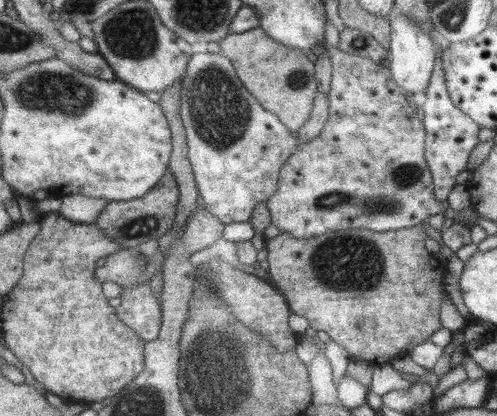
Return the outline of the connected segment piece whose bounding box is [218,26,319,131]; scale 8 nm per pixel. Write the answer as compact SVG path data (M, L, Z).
M259 26L240 34L231 32L218 44L222 44L222 52L232 61L244 88L258 98L266 110L274 112L291 131L302 128L310 118L316 92L319 92L315 64L308 60L306 52L278 44Z

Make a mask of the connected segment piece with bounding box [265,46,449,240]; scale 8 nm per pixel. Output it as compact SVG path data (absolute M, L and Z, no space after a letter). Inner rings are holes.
M327 46L327 49L332 61L331 90L328 93L330 101L329 117L325 122L326 126L324 126L322 132L320 132L314 140L297 146L296 151L282 165L276 192L265 202L270 209L271 222L274 223L281 232L287 232L298 240L306 240L308 238L322 236L327 232L352 228L366 228L366 230L374 230L374 232L400 230L402 228L416 226L418 223L424 223L433 214L443 214L444 211L449 208L449 204L447 200L440 204L435 199L433 193L433 176L425 158L426 129L423 122L420 121L415 108L412 106L412 99L404 94L402 90L398 88L398 84L392 80L390 68L386 63L376 63L365 57L354 56L348 52L338 50L337 47ZM329 210L338 210L338 212L341 212L342 218L340 218L341 222L339 225L325 226L322 224L321 215Z

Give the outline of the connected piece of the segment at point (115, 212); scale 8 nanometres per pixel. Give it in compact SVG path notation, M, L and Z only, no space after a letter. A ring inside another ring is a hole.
M168 170L144 196L134 200L109 201L96 224L108 238L119 242L124 248L137 247L148 240L159 239L174 226L178 203L179 186L171 170Z

